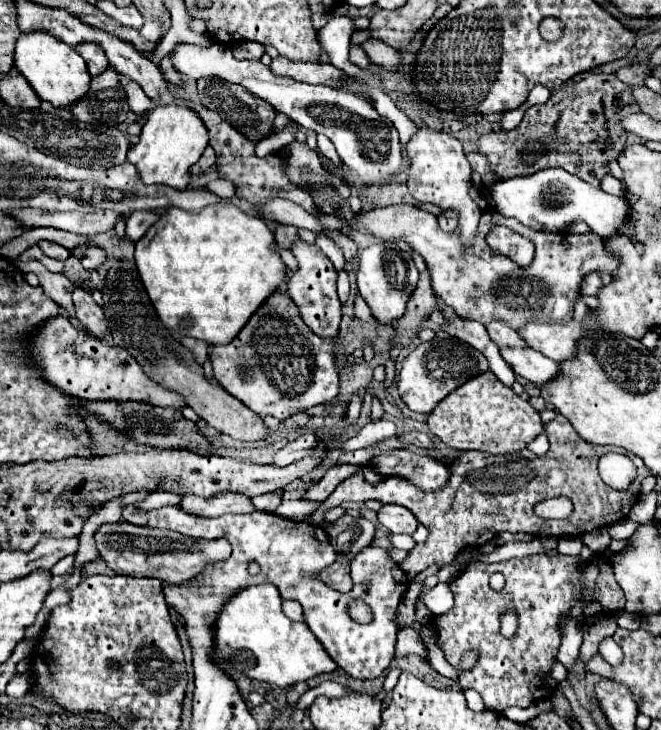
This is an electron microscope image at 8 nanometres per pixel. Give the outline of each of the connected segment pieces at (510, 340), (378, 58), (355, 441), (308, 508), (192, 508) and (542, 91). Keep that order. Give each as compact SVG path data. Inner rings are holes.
M491 323L485 327L489 337L499 345L499 347L527 347L525 341L517 335L515 329L511 329L509 325L503 323Z
M367 39L361 47L373 65L379 65L387 71L399 71L399 67L401 67L401 53L399 51L391 49L389 45L381 43L379 39Z
M381 419L379 423L369 423L365 425L359 435L355 435L353 439L341 443L341 449L343 451L355 451L355 449L363 449L363 447L369 447L369 445L375 445L377 441L383 441L387 437L393 437L397 435L397 427L391 419Z
M283 501L277 509L275 515L281 515L285 519L297 519L303 521L307 515L311 515L315 509L319 507L319 503L313 501Z
M219 493L215 497L197 497L197 495L187 495L179 503L179 507L187 513L201 515L201 517L219 517L225 513L251 513L255 511L251 499L247 495L239 493Z
M535 85L525 103L529 103L529 105L539 105L539 103L543 103L543 101L547 101L547 89L545 89L543 85Z

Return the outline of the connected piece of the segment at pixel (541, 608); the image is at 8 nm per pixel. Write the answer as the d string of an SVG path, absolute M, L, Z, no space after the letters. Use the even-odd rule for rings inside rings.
M537 553L493 565L471 561L449 587L455 605L451 611L431 619L431 639L453 667L459 667L465 651L477 649L481 653L473 671L461 671L459 685L463 691L475 689L491 711L505 711L511 705L529 707L553 695L557 683L551 679L549 671L557 661L557 649L563 639L563 619L619 613L625 605L623 591L613 577L611 561L605 557L583 561L569 555L549 557ZM495 571L505 575L505 587L501 591L489 587L489 577ZM509 609L517 613L519 627L513 637L503 637L501 615Z

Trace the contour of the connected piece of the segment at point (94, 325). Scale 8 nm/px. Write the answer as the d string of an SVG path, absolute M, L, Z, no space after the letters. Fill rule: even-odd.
M75 289L73 291L73 303L75 303L75 309L77 309L75 317L69 317L65 309L59 309L59 313L65 315L75 327L89 329L89 333L103 339L105 333L107 333L107 321L105 321L101 307L91 299L91 295L83 289Z

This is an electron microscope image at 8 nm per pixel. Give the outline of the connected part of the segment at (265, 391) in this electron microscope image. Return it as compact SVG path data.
M275 291L247 321L241 333L227 345L213 345L209 357L215 379L233 397L239 397L239 401L261 417L271 415L283 421L295 413L311 409L313 405L329 403L337 397L337 351L339 339L317 337L303 323L295 303L281 291Z

